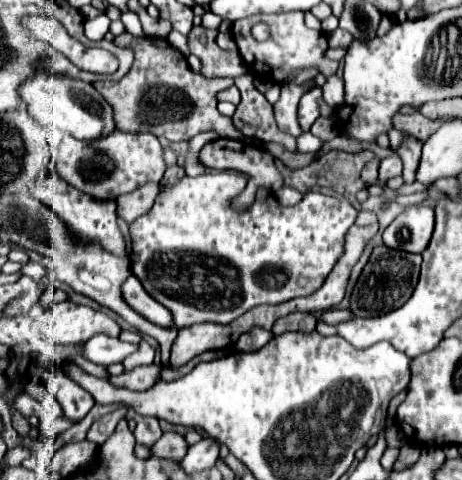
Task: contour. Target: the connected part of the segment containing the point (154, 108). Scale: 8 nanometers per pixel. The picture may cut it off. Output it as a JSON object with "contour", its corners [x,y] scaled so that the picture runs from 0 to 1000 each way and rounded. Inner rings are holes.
{"contour":[[[277,65],[247,77],[247,90],[286,98],[294,110],[286,144],[260,169],[208,169],[208,190],[247,227],[251,269],[273,277],[329,277],[364,294],[407,294],[429,277],[468,273],[476,285],[524,290],[528,281],[506,269],[502,248],[476,240],[468,227],[468,194],[506,177],[498,160],[450,165],[420,152],[403,119],[377,102],[355,77],[290,77]]]}

